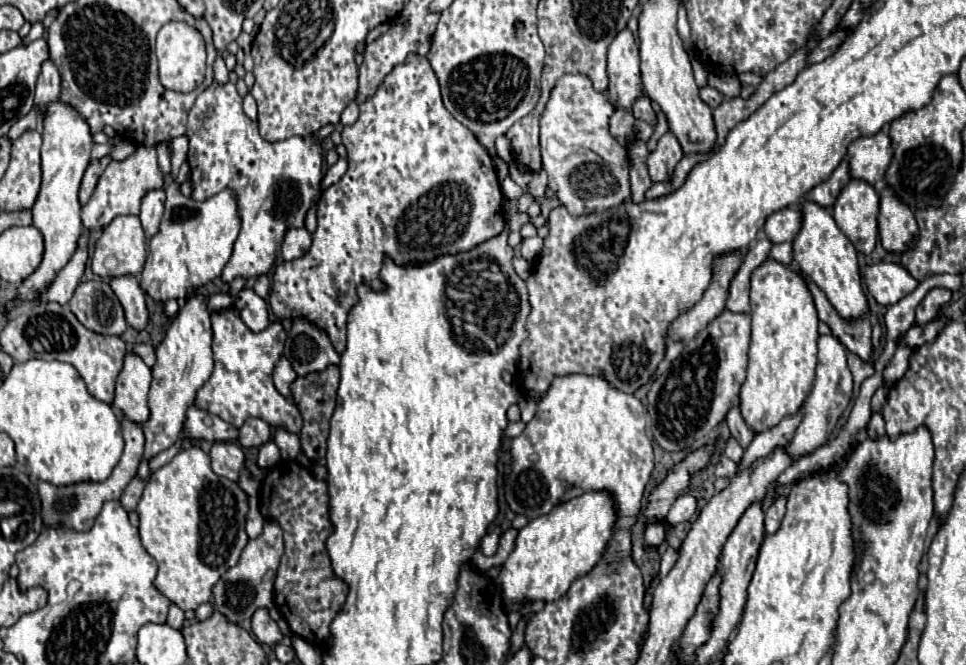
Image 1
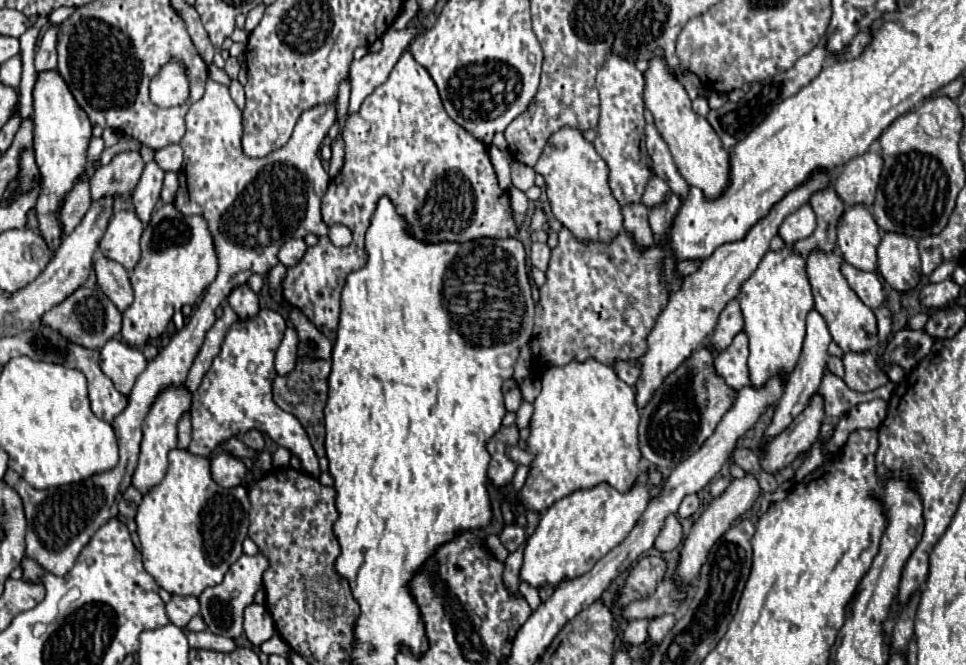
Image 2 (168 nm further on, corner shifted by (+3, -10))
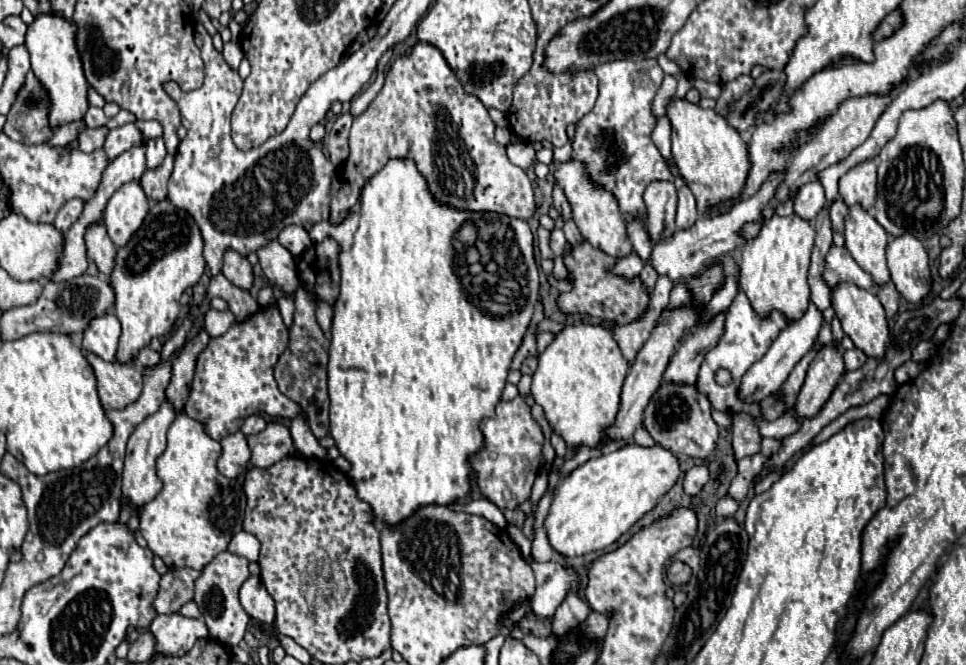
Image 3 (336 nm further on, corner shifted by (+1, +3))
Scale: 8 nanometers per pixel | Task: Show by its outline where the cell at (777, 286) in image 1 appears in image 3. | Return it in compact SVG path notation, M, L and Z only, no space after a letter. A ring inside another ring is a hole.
M796 213L790 217L772 215L762 221L756 237L746 239L740 247L740 287L748 295L758 315L768 315L772 309L782 311L790 321L800 319L810 301L808 267L814 247L816 231L810 221L804 221Z

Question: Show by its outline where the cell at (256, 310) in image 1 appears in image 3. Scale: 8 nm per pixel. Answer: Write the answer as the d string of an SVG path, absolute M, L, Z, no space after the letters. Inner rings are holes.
M226 249L224 261L222 261L222 273L240 289L252 287L252 265L246 257L236 253L234 249Z

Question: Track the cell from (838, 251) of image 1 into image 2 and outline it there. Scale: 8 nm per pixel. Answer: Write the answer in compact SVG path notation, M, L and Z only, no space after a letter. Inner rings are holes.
M812 250L806 256L806 274L812 286L814 294L814 308L826 318L826 324L830 328L832 340L844 350L844 352L864 352L878 344L878 330L876 330L876 318L874 312L850 290L850 284L846 282L842 270L842 256L822 250Z

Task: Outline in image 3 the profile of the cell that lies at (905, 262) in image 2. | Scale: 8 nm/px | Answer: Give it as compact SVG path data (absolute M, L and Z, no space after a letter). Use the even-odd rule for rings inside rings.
M914 235L894 237L886 249L892 283L908 303L920 303L932 289L928 255Z

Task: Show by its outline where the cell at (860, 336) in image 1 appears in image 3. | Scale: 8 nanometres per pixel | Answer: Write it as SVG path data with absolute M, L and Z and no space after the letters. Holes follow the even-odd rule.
M852 349L852 351L844 351L844 363L848 371L860 369L866 363L866 355L860 349Z

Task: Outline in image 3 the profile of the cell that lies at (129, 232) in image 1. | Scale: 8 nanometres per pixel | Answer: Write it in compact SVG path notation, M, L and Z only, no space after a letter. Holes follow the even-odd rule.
M140 181L124 183L108 201L104 209L104 223L116 247L124 247L138 231L148 213L148 199Z

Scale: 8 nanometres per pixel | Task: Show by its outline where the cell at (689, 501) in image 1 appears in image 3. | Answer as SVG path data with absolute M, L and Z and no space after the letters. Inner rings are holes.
M696 465L684 475L684 491L688 495L696 495L710 479L710 471L706 465Z

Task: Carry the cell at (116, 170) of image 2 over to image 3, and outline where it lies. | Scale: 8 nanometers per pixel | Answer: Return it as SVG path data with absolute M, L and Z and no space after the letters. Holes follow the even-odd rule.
M126 123L122 127L110 129L104 151L108 153L108 159L114 159L120 153L124 153L130 147L140 145L140 143L142 143L142 133L140 133L140 129L136 129L136 123Z

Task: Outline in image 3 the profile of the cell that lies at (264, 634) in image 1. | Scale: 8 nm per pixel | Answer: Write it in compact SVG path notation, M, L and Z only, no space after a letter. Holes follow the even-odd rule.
M248 577L240 587L240 605L244 611L262 623L274 621L274 601L270 593L264 589L260 577Z

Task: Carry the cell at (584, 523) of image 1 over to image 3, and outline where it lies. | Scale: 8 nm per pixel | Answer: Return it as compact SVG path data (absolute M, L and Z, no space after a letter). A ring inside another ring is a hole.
M630 441L618 451L586 461L554 491L550 513L544 521L550 545L566 557L586 555L612 545L674 487L678 477L678 459L658 443L642 447Z

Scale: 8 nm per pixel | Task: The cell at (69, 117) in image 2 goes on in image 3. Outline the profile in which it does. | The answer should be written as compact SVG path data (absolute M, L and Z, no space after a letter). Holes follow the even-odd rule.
M52 11L38 13L34 21L28 25L26 43L30 51L32 71L42 81L46 91L50 93L50 125L60 127L64 123L82 119L88 111L88 81L84 77L80 55L76 49L76 23L72 19L64 19Z

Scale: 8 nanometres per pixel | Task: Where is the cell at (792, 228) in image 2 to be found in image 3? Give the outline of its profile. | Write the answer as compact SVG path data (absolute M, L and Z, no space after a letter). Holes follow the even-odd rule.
M818 181L806 183L800 187L796 199L794 199L794 211L802 219L814 219L818 211L824 207L824 187Z

